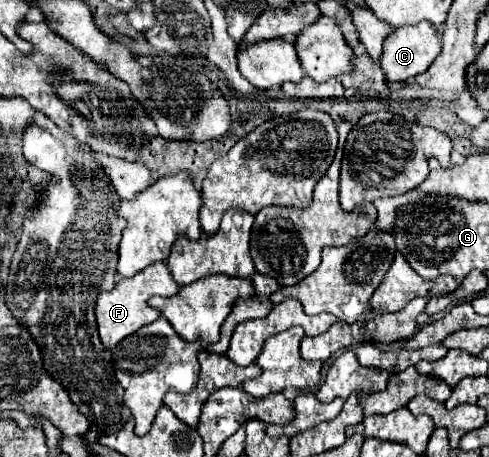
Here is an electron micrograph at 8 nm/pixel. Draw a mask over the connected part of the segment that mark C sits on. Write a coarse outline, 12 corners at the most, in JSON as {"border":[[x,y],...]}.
{"border":[[428,21],[400,27],[384,43],[388,81],[424,73],[440,53]]}

